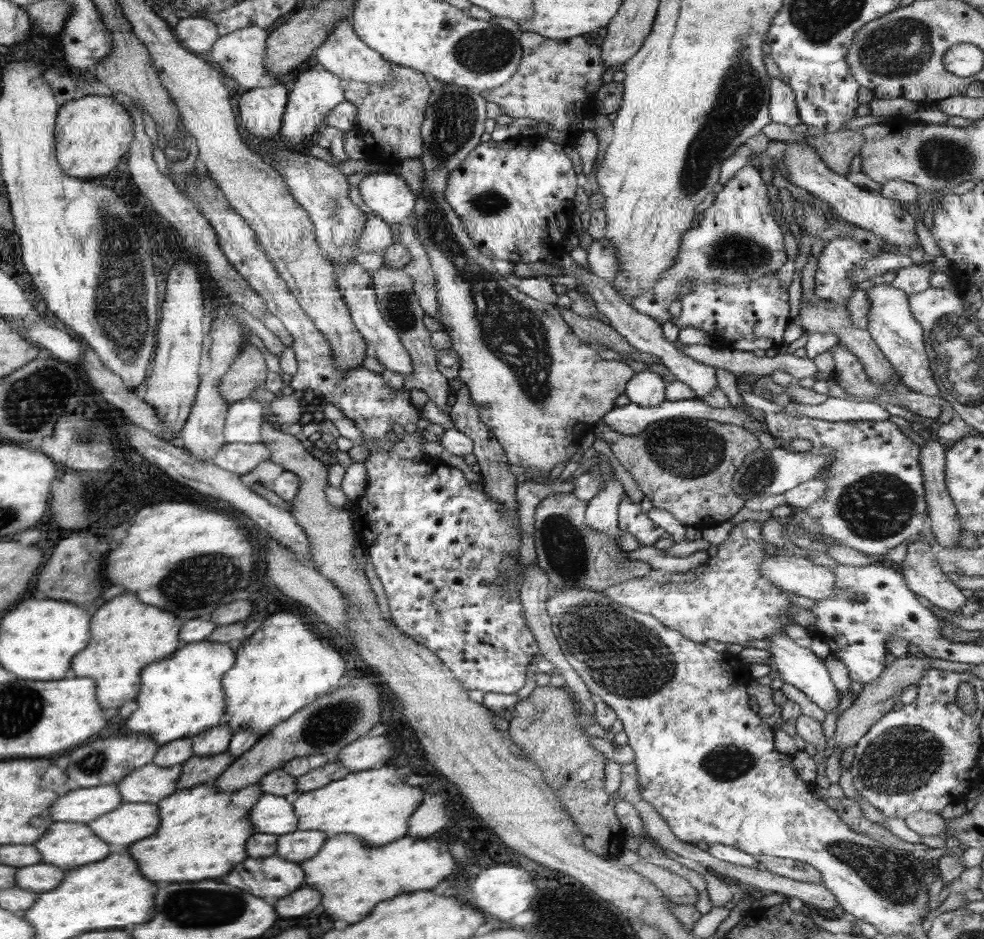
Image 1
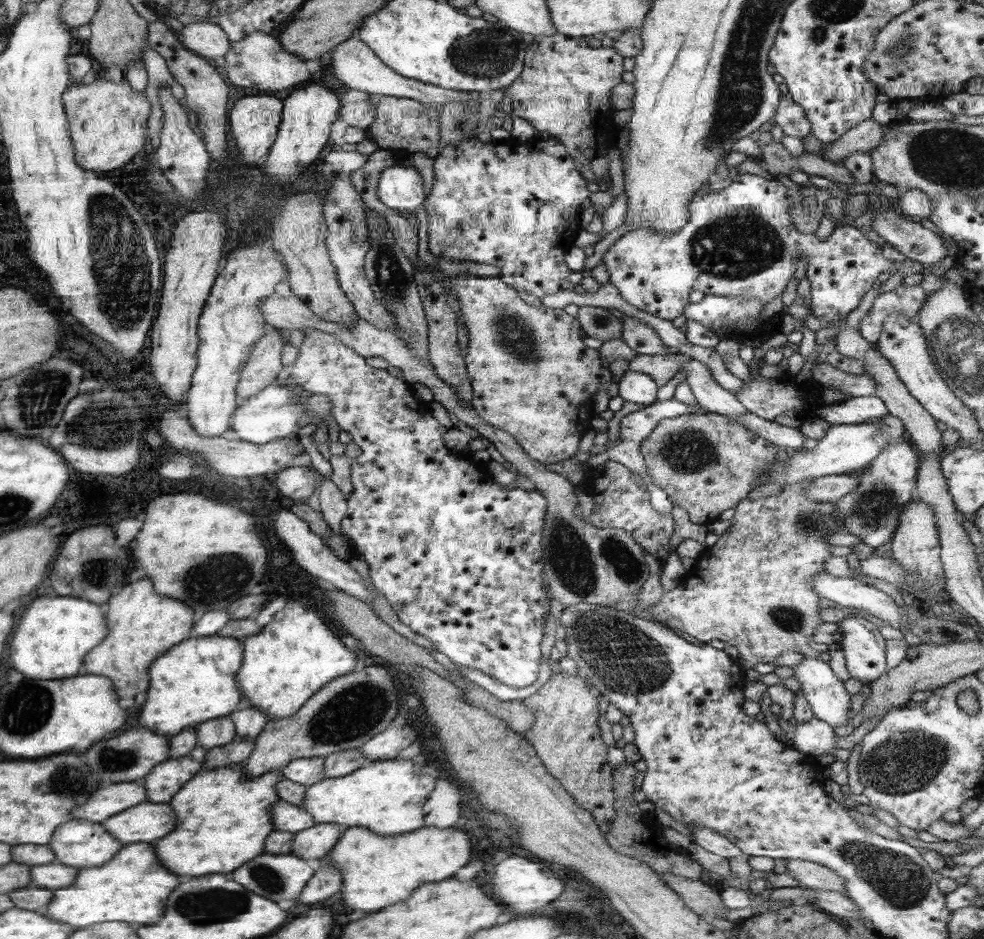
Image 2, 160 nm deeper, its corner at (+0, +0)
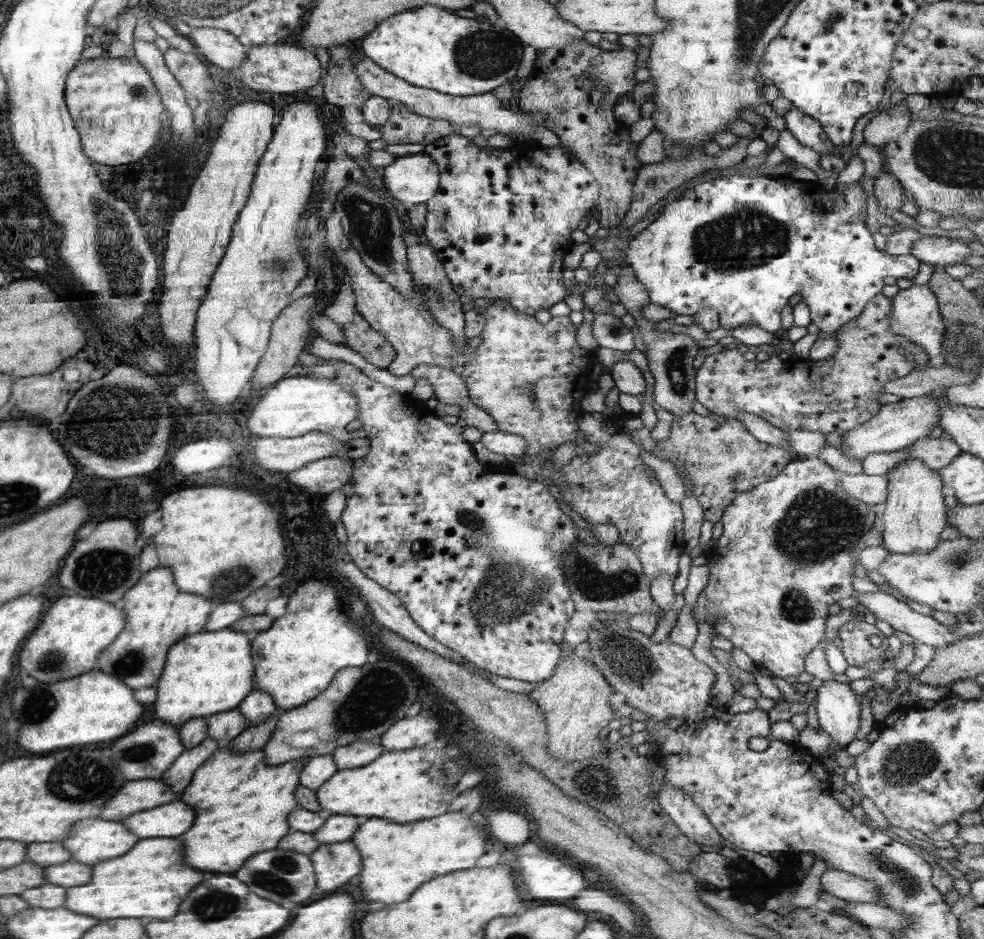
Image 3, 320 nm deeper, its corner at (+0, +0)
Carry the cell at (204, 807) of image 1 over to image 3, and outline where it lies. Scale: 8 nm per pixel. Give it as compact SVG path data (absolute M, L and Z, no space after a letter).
M220 745L216 752L200 766L182 796L182 802L188 802L196 810L196 826L182 836L184 842L184 858L188 858L190 866L196 866L202 872L236 872L250 856L274 850L278 842L290 832L286 822L288 814L299 808L295 792L302 784L301 775L307 758L291 761L280 766L268 766L263 750L236 752L225 745Z

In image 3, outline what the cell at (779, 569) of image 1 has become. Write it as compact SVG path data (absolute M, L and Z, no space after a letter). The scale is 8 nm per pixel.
M881 590L868 593L859 592L854 597L858 598L865 608L871 610L876 619L880 618L888 622L894 631L906 632L910 637L912 636L928 646L942 648L962 637L952 633L946 625L931 615L922 615L910 609L904 601Z

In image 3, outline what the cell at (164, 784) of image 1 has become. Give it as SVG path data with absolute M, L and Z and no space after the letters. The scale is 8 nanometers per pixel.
M207 737L202 744L195 746L194 749L186 748L171 769L164 773L160 779L168 782L168 786L172 790L182 792L188 786L188 782L192 780L194 772L208 760L213 752L219 749L221 744L222 742Z

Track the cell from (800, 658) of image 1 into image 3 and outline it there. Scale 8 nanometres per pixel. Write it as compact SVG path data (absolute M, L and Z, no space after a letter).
M834 679L823 680L822 687L816 692L819 726L836 742L838 749L846 749L852 740L856 740L856 732L860 728L861 704L857 694L849 684Z

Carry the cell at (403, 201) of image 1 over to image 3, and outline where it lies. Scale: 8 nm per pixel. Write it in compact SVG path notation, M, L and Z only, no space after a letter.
M425 152L397 157L382 172L386 188L409 210L430 201L441 188L439 163Z

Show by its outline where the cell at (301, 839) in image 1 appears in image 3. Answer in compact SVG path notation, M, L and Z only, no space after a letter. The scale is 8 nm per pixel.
M329 815L324 826L312 834L320 845L350 841L361 821L352 815Z

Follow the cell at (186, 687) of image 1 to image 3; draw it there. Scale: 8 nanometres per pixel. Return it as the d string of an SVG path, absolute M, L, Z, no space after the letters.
M225 628L191 634L172 645L167 658L164 678L156 686L158 700L154 702L154 714L158 720L175 727L193 718L238 709L255 688L252 647L245 632Z

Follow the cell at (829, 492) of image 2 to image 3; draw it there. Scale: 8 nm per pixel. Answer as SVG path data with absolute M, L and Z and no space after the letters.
M841 473L840 486L854 498L881 509L887 502L887 477L885 475Z

